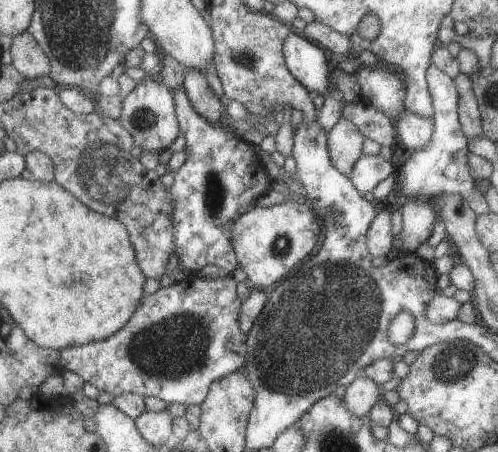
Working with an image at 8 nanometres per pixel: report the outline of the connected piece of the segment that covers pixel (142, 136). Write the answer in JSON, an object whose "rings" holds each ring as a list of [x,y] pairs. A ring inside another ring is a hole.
{"rings":[[[144,77],[123,100],[124,106],[119,123],[134,138],[134,146],[140,146],[142,151],[161,153],[181,134],[176,116],[174,93],[159,77]]]}

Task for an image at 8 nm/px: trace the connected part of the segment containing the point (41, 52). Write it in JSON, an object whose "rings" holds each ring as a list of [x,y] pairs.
{"rings":[[[25,32],[22,36],[13,37],[11,50],[14,56],[16,68],[26,76],[26,78],[42,78],[51,76],[53,61],[50,60],[49,53],[38,42],[34,33]]]}

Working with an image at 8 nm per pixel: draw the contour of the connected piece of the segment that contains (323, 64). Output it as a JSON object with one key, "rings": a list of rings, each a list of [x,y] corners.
{"rings":[[[293,30],[284,40],[283,55],[292,76],[310,94],[325,96],[333,91],[326,52],[318,43]]]}

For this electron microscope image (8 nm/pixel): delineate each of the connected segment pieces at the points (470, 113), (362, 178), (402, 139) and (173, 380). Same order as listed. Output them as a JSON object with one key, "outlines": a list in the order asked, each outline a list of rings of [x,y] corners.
{"outlines":[[[[461,72],[454,78],[454,86],[458,90],[458,116],[464,134],[470,140],[482,136],[482,117],[470,77]]],[[[362,155],[354,164],[350,172],[350,180],[360,194],[372,192],[376,186],[390,178],[394,173],[394,166],[386,158],[378,155]]],[[[406,110],[402,114],[398,114],[398,119],[394,123],[399,135],[399,142],[406,151],[411,153],[420,150],[420,146],[424,148],[430,142],[435,126],[433,120],[422,118],[422,116]]],[[[228,275],[215,280],[206,277],[199,278],[198,276],[192,276],[192,278],[186,278],[181,282],[173,283],[171,286],[168,286],[168,288],[159,288],[154,294],[143,294],[140,299],[140,304],[138,304],[138,308],[134,311],[132,318],[120,331],[116,332],[116,334],[110,336],[110,338],[106,338],[106,340],[98,340],[82,346],[64,348],[64,350],[62,350],[62,362],[64,362],[65,370],[71,370],[74,374],[78,374],[84,382],[90,382],[90,384],[96,386],[99,391],[109,392],[112,396],[136,393],[144,398],[148,396],[162,398],[168,405],[174,404],[174,402],[184,406],[192,404],[201,405],[208,394],[210,384],[212,384],[215,379],[228,376],[230,372],[240,370],[240,368],[247,363],[248,337],[247,334],[242,332],[242,328],[240,328],[239,314],[241,301],[236,293],[236,284],[236,280]]]]}

